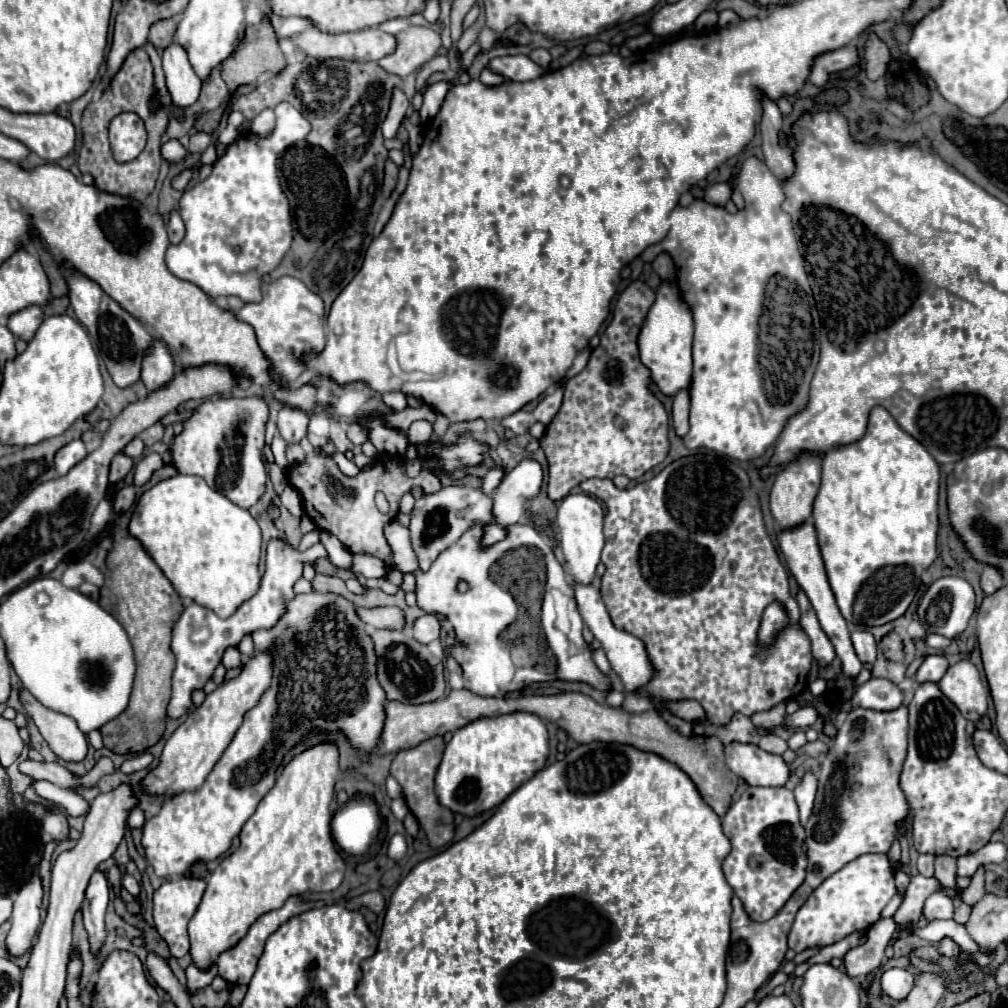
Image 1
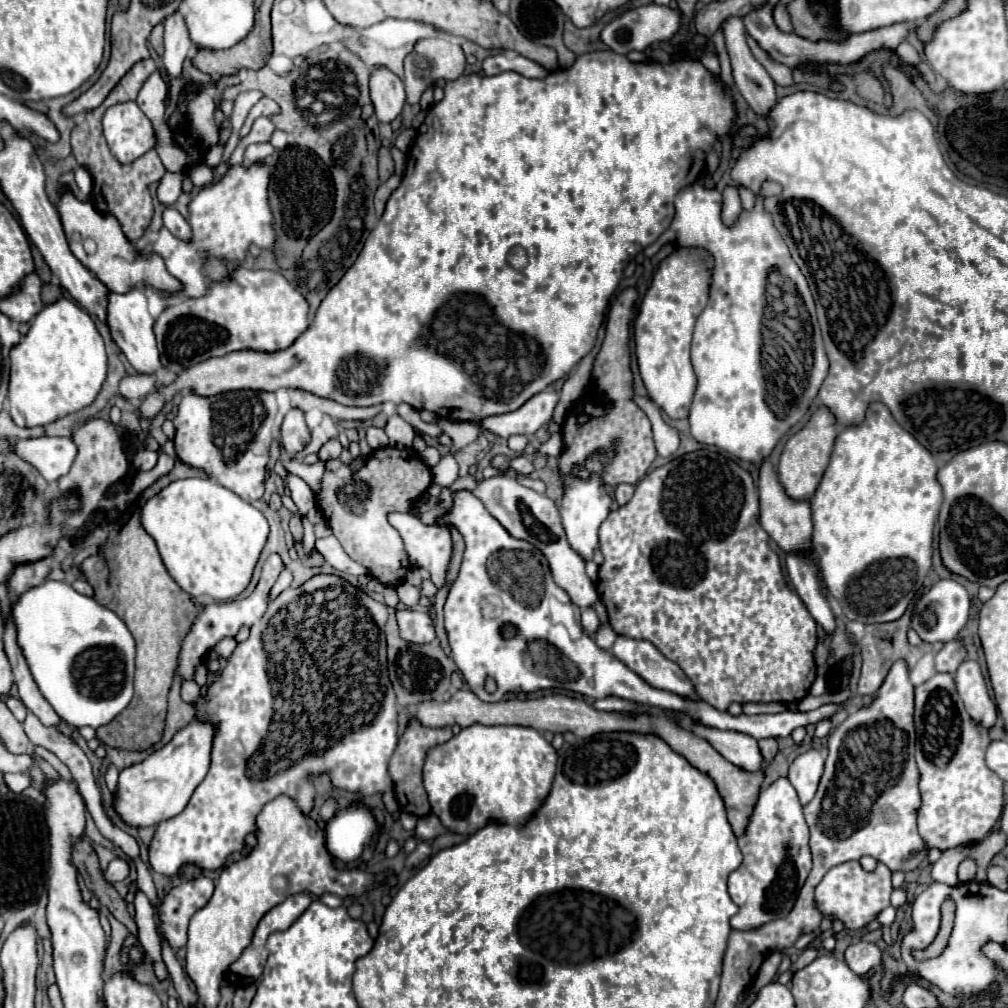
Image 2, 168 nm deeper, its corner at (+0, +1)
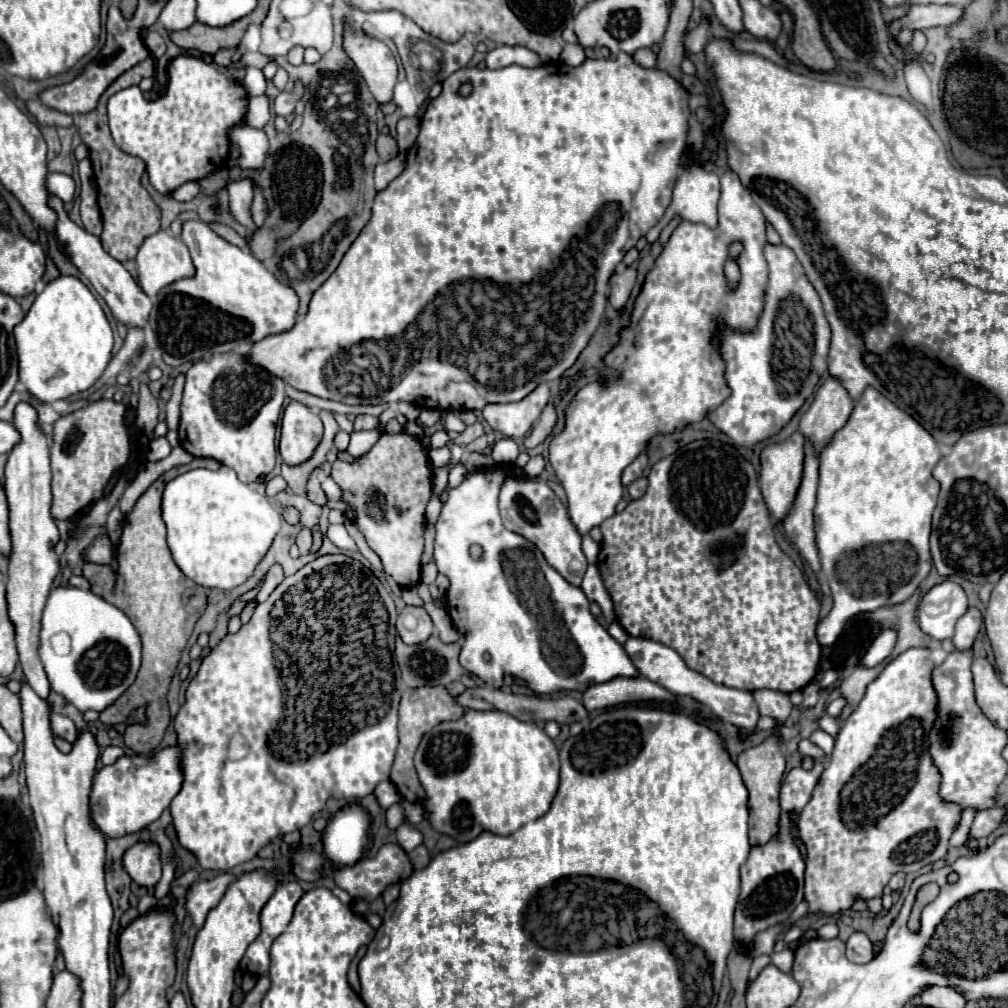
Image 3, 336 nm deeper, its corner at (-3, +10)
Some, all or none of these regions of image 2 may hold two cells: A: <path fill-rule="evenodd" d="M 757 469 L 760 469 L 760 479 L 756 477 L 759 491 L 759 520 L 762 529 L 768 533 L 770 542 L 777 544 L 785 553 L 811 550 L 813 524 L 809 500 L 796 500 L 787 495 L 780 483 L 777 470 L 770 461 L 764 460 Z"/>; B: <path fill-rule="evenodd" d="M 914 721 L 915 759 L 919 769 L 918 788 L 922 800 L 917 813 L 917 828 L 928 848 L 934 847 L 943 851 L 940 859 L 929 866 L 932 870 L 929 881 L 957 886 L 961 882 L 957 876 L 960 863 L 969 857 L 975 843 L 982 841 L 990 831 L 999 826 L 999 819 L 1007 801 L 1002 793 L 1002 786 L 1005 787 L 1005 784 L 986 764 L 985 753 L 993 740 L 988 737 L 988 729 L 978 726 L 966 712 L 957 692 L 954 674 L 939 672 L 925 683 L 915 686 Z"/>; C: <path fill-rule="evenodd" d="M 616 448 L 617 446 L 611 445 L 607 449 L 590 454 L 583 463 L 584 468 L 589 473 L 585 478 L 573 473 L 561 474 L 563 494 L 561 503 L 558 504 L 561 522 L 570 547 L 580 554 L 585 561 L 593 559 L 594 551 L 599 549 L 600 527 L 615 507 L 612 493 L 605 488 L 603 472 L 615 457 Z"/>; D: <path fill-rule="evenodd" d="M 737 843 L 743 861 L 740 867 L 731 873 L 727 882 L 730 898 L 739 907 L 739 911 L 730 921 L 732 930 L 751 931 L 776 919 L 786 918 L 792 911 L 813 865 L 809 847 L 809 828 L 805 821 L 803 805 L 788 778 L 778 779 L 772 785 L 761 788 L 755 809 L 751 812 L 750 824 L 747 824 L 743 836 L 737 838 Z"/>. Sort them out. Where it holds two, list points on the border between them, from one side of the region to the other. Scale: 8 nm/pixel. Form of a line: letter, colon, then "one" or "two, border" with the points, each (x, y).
A: one
B: two, border (972, 846), (970, 844), (956, 845), (947, 848), (943, 852)
C: one
D: one

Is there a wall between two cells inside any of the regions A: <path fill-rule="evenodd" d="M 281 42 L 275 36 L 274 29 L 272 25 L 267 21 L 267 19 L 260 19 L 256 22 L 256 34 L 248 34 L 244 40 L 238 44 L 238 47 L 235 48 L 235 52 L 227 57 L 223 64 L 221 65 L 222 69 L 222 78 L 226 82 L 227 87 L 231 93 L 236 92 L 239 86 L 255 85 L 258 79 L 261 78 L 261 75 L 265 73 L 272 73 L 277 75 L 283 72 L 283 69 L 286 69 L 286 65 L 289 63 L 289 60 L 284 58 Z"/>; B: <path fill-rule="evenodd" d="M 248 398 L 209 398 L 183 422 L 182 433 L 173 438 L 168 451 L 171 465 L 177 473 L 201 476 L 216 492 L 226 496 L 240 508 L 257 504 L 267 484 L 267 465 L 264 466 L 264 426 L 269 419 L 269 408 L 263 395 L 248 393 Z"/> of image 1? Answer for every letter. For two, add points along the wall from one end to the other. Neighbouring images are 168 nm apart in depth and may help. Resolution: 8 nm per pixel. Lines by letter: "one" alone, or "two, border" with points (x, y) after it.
A: one
B: one

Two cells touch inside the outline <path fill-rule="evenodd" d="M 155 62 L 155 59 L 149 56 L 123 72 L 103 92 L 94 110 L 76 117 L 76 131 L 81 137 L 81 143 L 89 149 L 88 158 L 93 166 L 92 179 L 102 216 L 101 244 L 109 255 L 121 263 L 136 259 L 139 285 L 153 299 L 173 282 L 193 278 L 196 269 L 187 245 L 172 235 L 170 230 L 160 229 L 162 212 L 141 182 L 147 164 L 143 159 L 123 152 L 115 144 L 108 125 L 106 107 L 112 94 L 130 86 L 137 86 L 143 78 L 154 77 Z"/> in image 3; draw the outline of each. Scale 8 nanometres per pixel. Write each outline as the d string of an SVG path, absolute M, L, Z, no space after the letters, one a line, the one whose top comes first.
M149 56L143 62L139 62L133 68L123 72L103 92L94 110L76 117L76 131L81 137L81 143L89 149L88 158L93 166L92 179L96 187L96 194L98 194L98 206L102 216L101 244L109 255L121 263L136 259L145 238L160 230L162 212L141 182L147 170L145 161L123 152L115 144L108 125L106 107L112 94L116 94L124 88L130 88L130 86L137 86L143 78L154 77L155 62L155 59Z
M158 230L155 234L145 238L136 255L138 282L144 292L151 298L157 295L167 286L186 278L193 278L196 273L187 245L172 235L170 230Z

